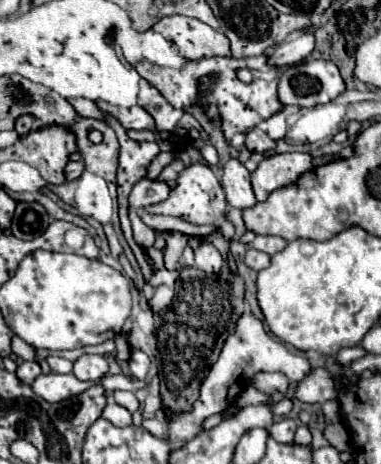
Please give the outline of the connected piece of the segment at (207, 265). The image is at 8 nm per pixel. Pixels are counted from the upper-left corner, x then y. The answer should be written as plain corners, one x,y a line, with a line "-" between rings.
203,239
203,243
195,249
195,267
205,273
219,273
223,267
223,257
209,241

